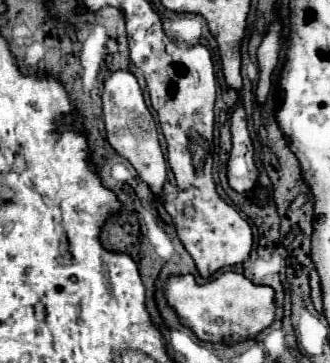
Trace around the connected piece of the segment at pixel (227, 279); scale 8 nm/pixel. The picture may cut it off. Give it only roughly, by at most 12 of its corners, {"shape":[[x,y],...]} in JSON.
{"shape":[[237,272],[165,282],[179,322],[211,344],[275,322],[275,290]]}

